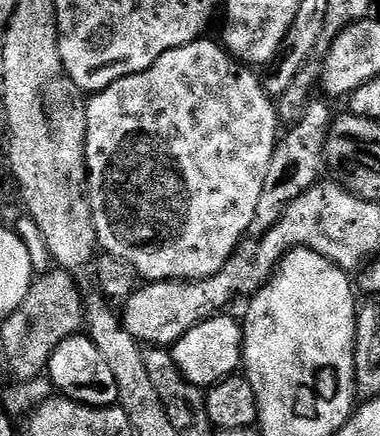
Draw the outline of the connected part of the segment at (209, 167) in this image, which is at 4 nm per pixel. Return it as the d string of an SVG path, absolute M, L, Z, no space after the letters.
M200 40L190 42L181 48L173 48L167 50L165 56L158 58L153 65L145 68L145 72L134 74L133 76L125 76L121 80L117 80L113 84L109 84L109 88L100 90L98 94L92 94L86 99L87 111L85 112L85 160L87 161L87 185L85 193L87 196L87 206L91 210L91 220L95 229L95 240L98 249L104 254L111 254L115 258L120 258L125 265L130 266L132 271L140 279L147 282L200 282L202 278L212 278L217 272L223 270L223 266L231 258L231 255L239 249L239 243L244 241L245 235L250 231L253 222L253 216L257 210L257 199L261 196L261 184L265 184L265 168L269 164L269 160L275 151L275 143L277 135L280 133L279 122L275 119L276 103L263 90L263 85L259 83L259 74L256 73L250 65L244 64L237 58L231 57L218 41L207 42L208 40Z

